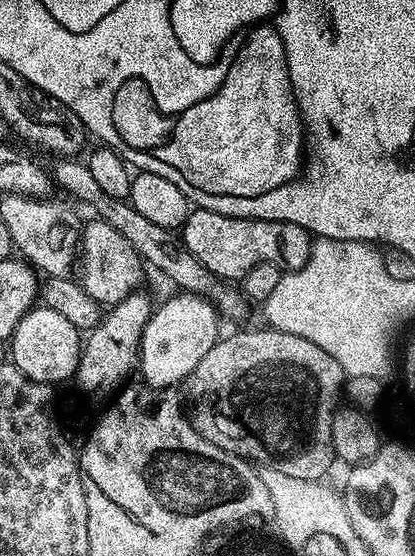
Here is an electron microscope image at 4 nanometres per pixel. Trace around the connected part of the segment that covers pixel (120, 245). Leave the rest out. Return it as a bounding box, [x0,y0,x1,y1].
[80,218,144,306]

